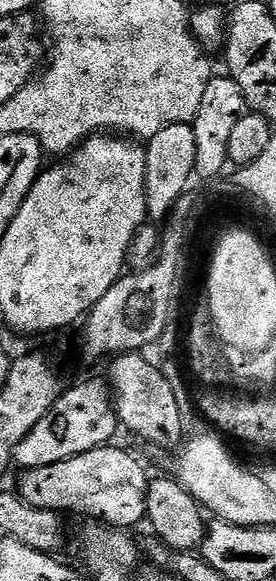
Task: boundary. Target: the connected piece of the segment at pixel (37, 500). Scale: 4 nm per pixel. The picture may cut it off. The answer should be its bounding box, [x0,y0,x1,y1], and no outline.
[18,444,150,531]

